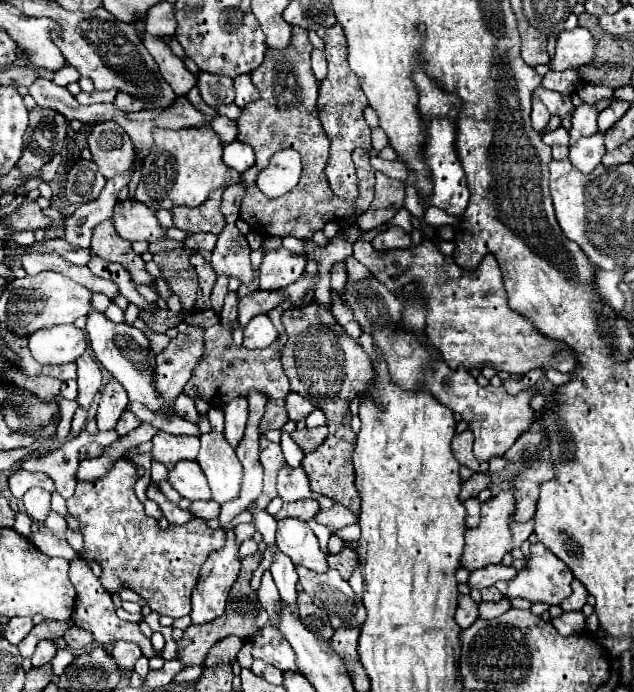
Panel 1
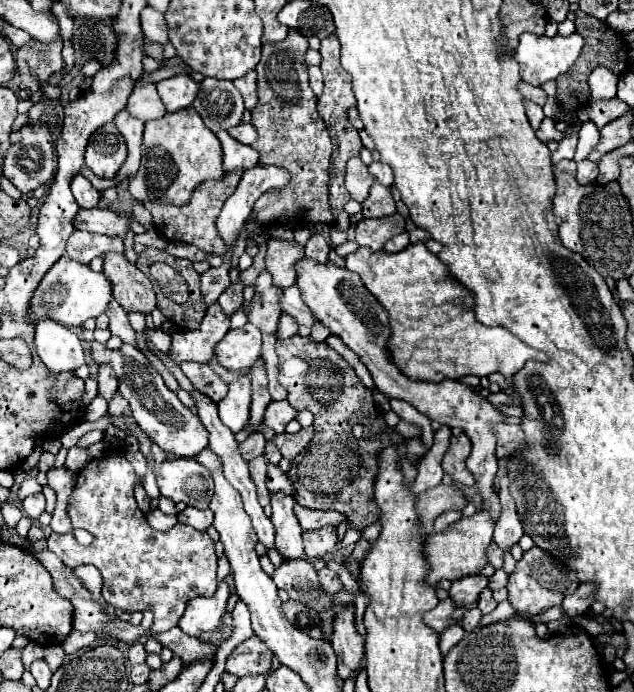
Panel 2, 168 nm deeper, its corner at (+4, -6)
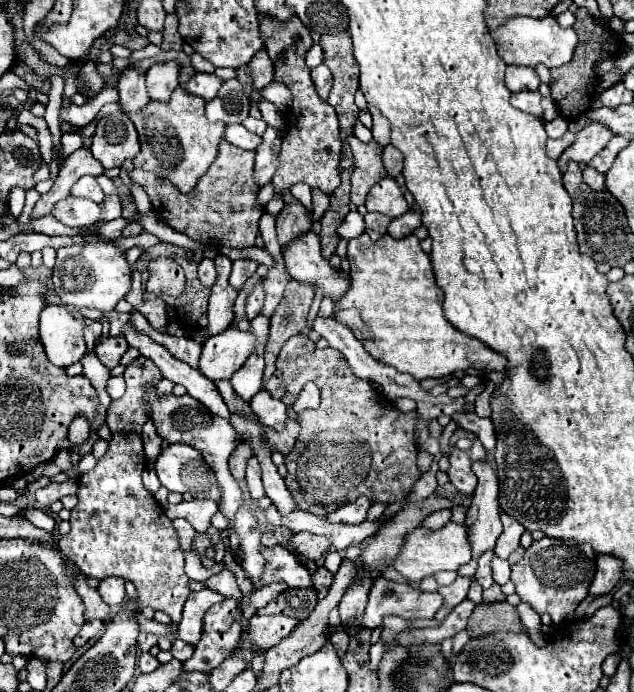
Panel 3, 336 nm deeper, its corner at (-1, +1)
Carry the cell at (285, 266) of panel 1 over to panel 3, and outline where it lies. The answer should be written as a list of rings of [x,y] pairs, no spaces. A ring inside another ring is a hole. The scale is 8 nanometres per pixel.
[[[292,200],[284,204],[280,214],[276,216],[276,230],[278,230],[278,240],[280,244],[288,244],[292,238],[298,238],[300,234],[308,232],[312,228],[312,218],[310,212],[304,204],[298,200]]]

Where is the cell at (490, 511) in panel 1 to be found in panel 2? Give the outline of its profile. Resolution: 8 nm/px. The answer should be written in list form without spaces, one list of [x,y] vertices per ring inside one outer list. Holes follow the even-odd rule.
[[[481,509],[471,517],[463,517],[453,527],[441,533],[429,535],[425,543],[425,555],[431,565],[431,571],[427,575],[429,585],[435,585],[441,579],[455,581],[465,575],[477,575],[487,565],[487,547],[491,541],[493,541],[493,519],[487,509],[485,511]]]

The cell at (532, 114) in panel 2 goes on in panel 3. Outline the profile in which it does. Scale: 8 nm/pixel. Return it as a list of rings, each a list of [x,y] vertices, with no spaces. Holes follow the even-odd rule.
[[[524,90],[524,92],[516,92],[512,94],[510,98],[510,104],[526,114],[534,114],[534,116],[542,116],[542,106],[540,106],[540,92],[530,92],[530,90]]]

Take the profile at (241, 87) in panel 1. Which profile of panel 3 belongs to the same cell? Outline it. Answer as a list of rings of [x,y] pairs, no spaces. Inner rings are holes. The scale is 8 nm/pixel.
[[[262,48],[254,54],[254,60],[250,60],[250,68],[252,68],[254,90],[262,90],[264,86],[268,86],[274,80],[274,66],[272,66],[272,60],[270,60],[266,48]]]

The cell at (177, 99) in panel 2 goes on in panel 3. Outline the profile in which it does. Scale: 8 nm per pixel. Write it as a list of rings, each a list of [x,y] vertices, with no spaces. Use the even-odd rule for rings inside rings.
[[[196,74],[182,88],[192,92],[192,94],[202,96],[208,102],[208,100],[214,100],[218,96],[218,90],[222,84],[224,84],[224,80],[220,80],[216,74]]]

